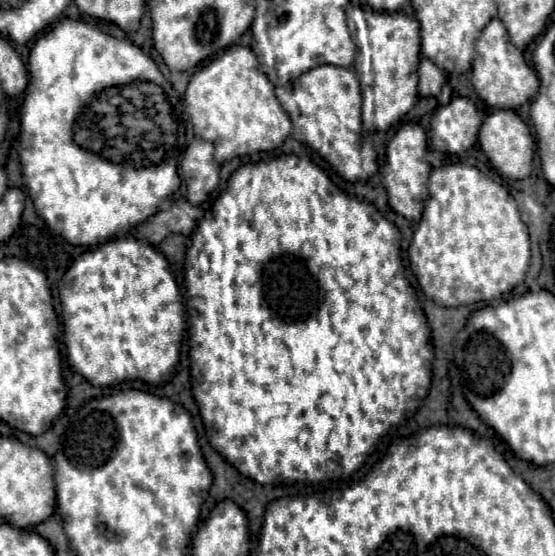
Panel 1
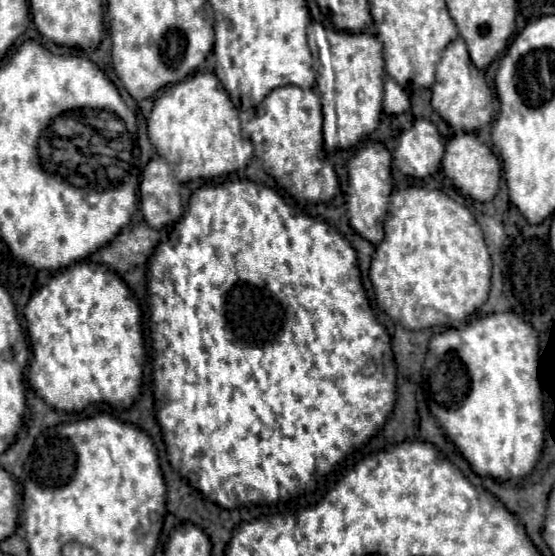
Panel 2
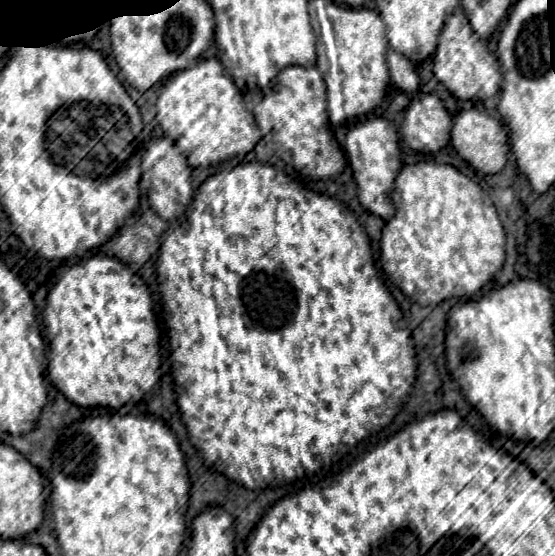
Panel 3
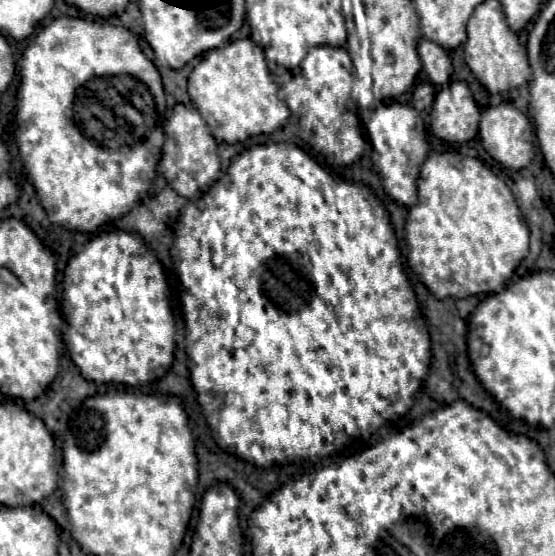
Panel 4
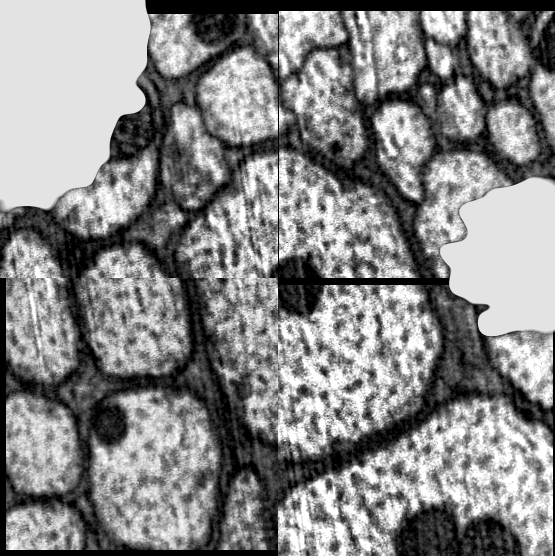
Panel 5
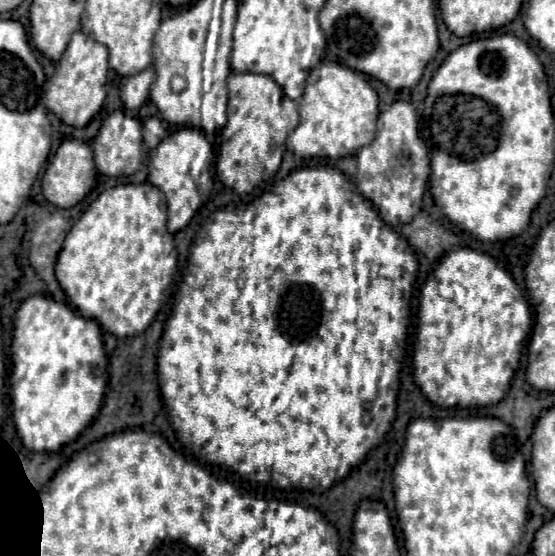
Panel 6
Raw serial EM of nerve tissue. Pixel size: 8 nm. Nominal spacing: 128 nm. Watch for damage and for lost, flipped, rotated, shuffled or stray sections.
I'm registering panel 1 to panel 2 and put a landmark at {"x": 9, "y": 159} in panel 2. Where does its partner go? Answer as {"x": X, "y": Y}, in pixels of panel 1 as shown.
{"x": 45, "y": 135}

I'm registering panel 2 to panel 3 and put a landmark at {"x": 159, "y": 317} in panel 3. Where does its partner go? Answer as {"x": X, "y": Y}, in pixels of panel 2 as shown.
{"x": 141, "y": 328}

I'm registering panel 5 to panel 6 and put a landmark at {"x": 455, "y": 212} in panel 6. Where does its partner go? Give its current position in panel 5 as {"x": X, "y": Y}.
{"x": 130, "y": 206}

